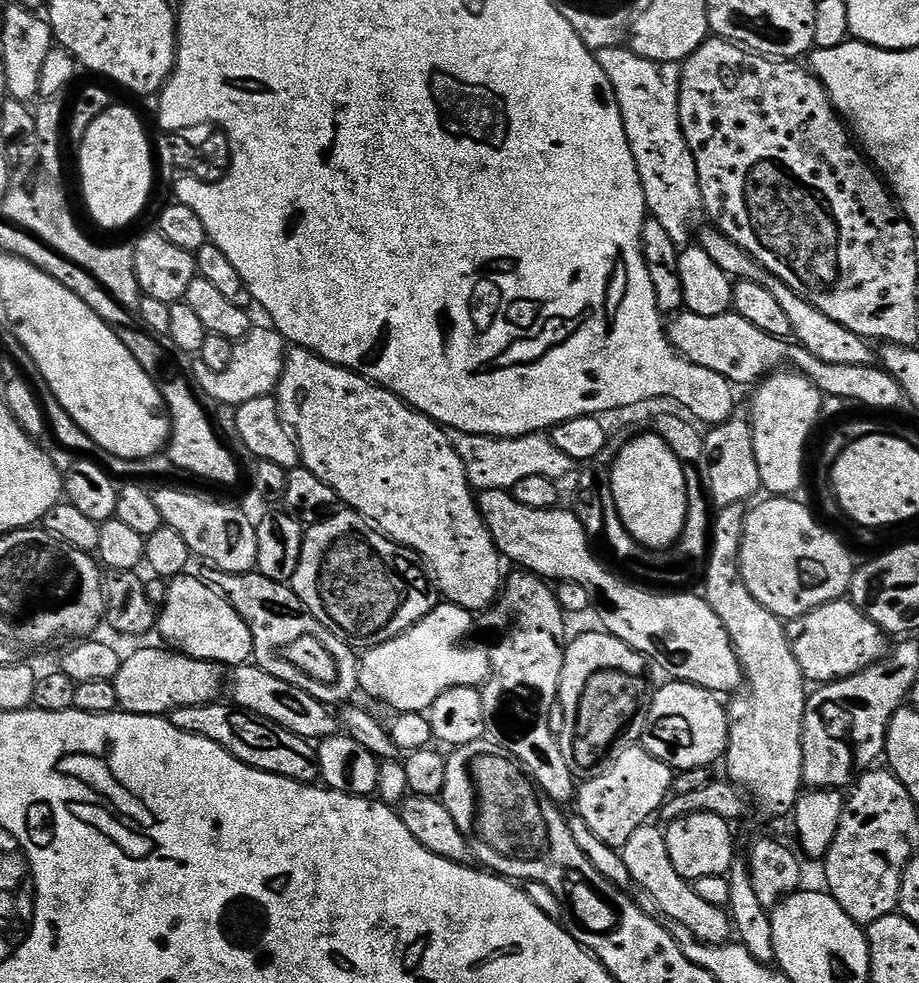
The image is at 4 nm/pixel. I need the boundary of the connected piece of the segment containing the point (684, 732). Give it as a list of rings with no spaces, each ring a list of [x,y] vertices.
[[[672,680],[660,689],[655,689],[646,713],[646,726],[642,746],[654,758],[666,762],[673,770],[685,772],[691,768],[708,768],[716,759],[723,757],[728,750],[728,713],[725,705],[720,705],[721,697],[684,680]]]

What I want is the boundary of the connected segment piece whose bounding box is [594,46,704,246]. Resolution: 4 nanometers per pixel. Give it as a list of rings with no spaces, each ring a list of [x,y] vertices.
[[[628,46],[600,48],[594,55],[616,92],[622,122],[626,126],[626,138],[646,194],[648,215],[665,228],[676,245],[687,245],[691,236],[693,239],[696,215],[701,215],[704,199],[692,151],[682,134],[678,110],[681,65],[647,60],[633,54]]]

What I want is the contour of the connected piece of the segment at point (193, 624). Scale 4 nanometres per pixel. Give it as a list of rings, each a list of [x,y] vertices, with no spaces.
[[[181,574],[168,584],[163,607],[158,612],[158,629],[169,649],[195,660],[209,660],[223,666],[239,666],[253,659],[250,626],[207,579]]]

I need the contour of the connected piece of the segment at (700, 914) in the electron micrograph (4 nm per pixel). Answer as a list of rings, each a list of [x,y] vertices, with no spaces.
[[[649,822],[647,824],[643,824],[642,826],[638,826],[638,830],[634,830],[634,834],[630,834],[630,838],[626,838],[626,842],[624,843],[622,849],[622,855],[625,860],[626,867],[629,871],[630,878],[632,879],[632,884],[635,885],[639,891],[645,892],[646,894],[650,894],[650,898],[654,898],[654,902],[658,902],[658,910],[660,911],[660,916],[663,918],[674,918],[674,922],[678,922],[681,926],[686,926],[686,930],[690,930],[690,934],[694,934],[694,938],[698,938],[702,941],[703,944],[727,944],[729,943],[730,937],[733,935],[734,929],[732,927],[732,921],[725,909],[718,905],[710,905],[709,902],[706,902],[705,899],[700,898],[698,894],[695,893],[693,885],[689,883],[687,880],[683,880],[681,876],[678,874],[678,870],[674,870],[674,862],[670,862],[670,858],[668,857],[668,851],[666,850],[666,838],[664,837],[664,828],[658,826],[655,828],[655,823]]]

